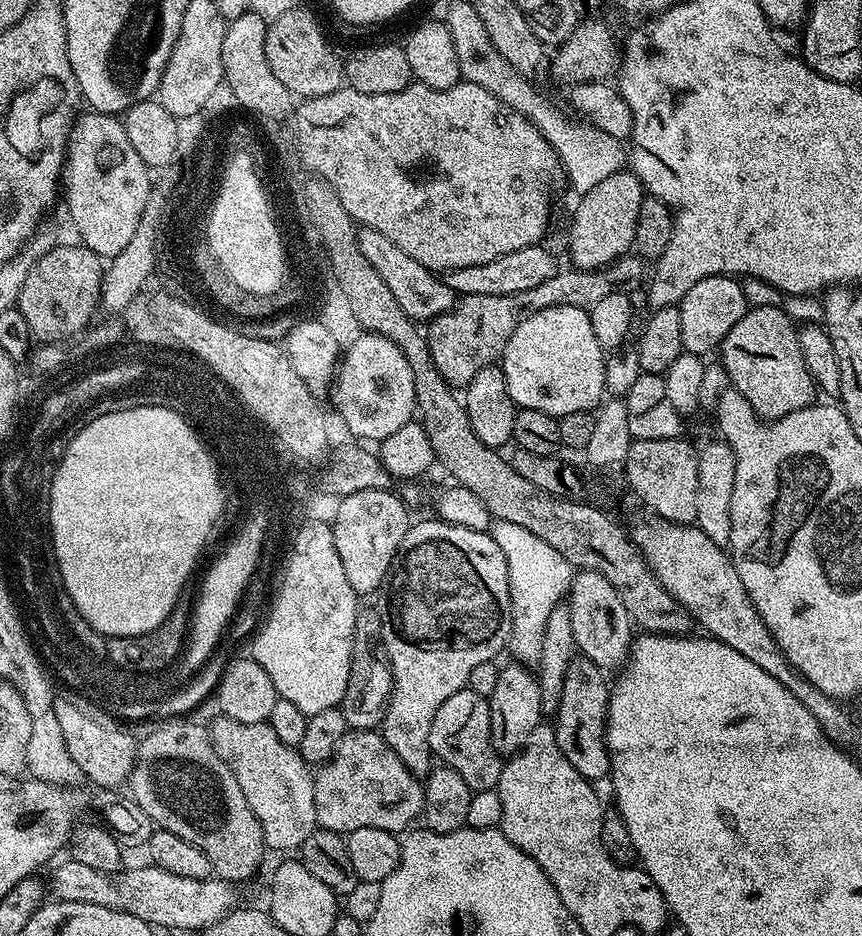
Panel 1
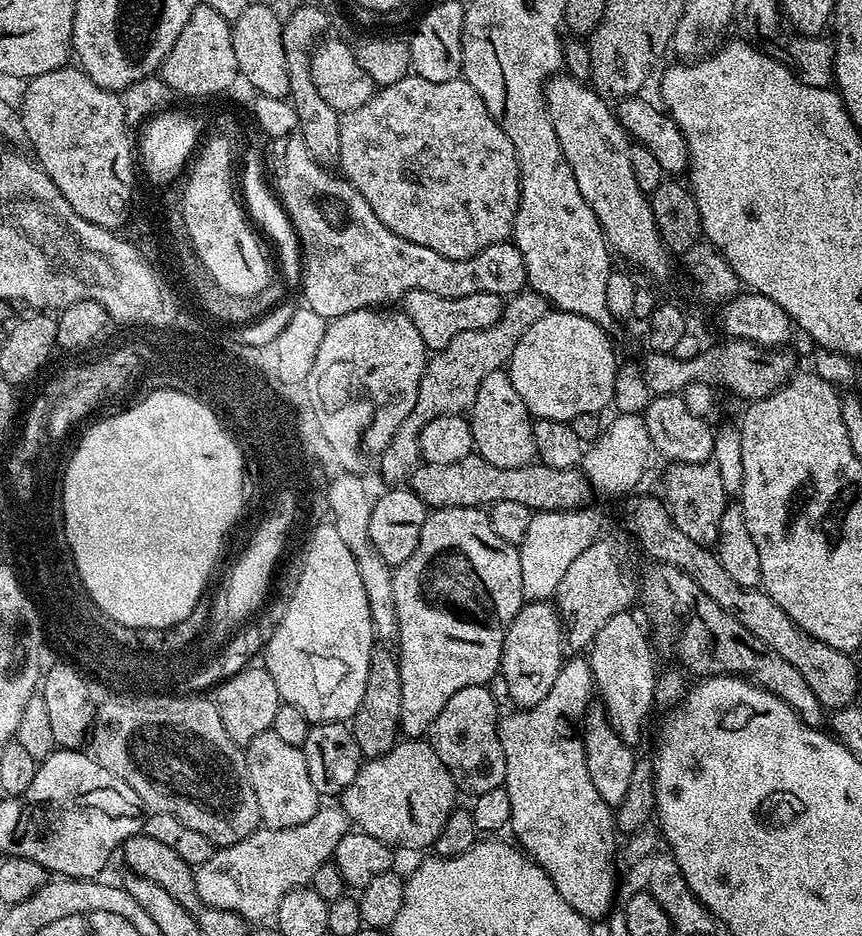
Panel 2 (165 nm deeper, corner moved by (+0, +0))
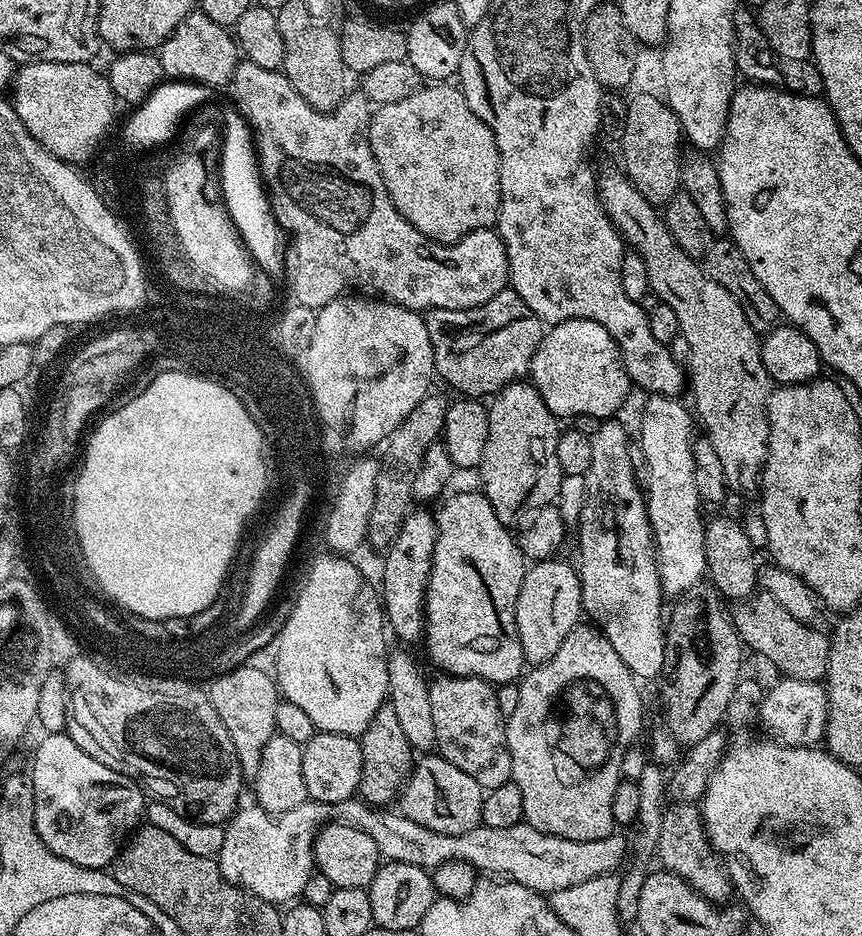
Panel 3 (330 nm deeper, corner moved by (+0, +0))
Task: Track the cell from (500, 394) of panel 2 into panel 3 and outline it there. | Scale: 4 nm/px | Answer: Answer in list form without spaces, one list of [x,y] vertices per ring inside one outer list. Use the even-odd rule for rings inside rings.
[[[531,382],[508,384],[495,393],[488,404],[488,417],[490,438],[478,469],[479,487],[500,521],[516,526],[560,495],[560,484],[565,478],[562,466],[558,466],[558,438],[562,428],[556,425],[557,416],[542,402]]]

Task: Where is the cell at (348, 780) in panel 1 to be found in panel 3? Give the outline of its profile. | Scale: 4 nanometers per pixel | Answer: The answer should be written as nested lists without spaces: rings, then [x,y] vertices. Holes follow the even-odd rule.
[[[424,754],[415,761],[411,776],[404,783],[404,790],[398,797],[399,811],[406,818],[438,830],[438,834],[461,836],[481,827],[482,802],[485,789],[480,787],[470,774],[458,770],[449,760],[439,754]]]

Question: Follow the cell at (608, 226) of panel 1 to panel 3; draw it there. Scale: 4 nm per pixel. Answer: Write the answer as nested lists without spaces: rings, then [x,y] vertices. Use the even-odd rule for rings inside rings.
[[[640,90],[636,97],[627,101],[628,109],[625,118],[625,133],[618,141],[618,148],[624,155],[624,165],[622,171],[627,176],[628,181],[646,198],[650,203],[663,206],[674,193],[682,188],[682,159],[680,160],[680,140],[682,144],[682,133],[680,123],[674,114],[674,110],[665,103],[663,99],[654,93]]]

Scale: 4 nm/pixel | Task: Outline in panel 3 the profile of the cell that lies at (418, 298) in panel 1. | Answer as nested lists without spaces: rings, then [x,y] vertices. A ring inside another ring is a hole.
[[[511,287],[494,294],[482,306],[466,310],[429,308],[423,317],[426,334],[430,334],[435,375],[468,398],[488,398],[508,384],[523,381],[546,331],[538,314]]]

